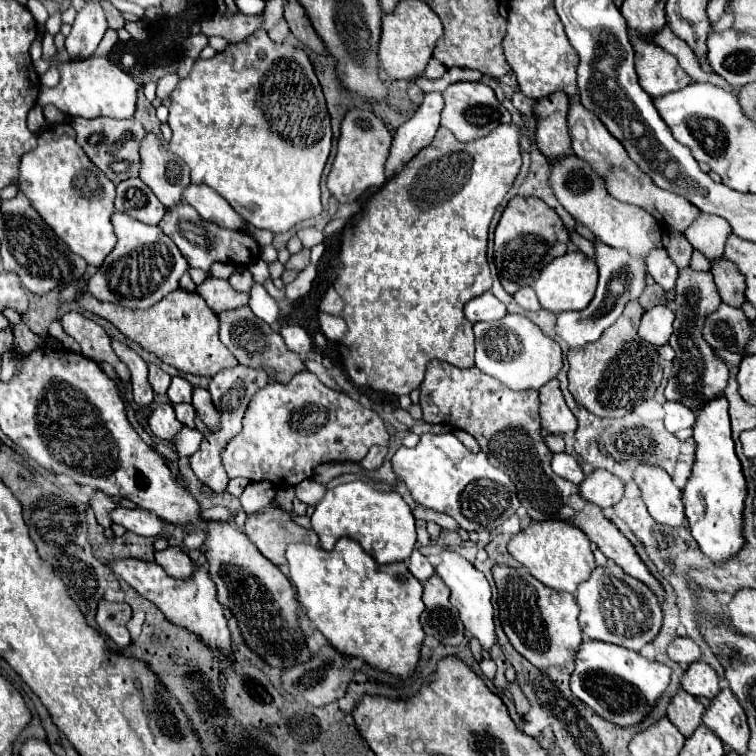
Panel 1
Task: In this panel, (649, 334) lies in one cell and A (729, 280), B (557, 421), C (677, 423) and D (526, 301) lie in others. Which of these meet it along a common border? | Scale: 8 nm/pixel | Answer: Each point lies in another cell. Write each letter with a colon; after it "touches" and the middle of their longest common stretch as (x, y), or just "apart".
A: apart
B: apart
C: apart
D: apart

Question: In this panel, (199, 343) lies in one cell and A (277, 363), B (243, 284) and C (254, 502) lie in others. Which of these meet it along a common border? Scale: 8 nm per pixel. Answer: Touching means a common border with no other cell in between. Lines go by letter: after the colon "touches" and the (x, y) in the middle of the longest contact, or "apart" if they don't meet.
A: touches (223, 342)
B: apart
C: apart

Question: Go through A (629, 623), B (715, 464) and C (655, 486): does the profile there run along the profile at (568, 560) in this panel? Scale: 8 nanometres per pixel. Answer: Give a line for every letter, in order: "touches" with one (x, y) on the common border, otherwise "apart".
A: touches (585, 579)
B: apart
C: apart

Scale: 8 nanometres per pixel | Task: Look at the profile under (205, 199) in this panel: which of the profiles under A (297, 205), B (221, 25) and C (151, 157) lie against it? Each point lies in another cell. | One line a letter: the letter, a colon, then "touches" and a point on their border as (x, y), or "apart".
A: touches (221, 196)
B: apart
C: touches (183, 191)

